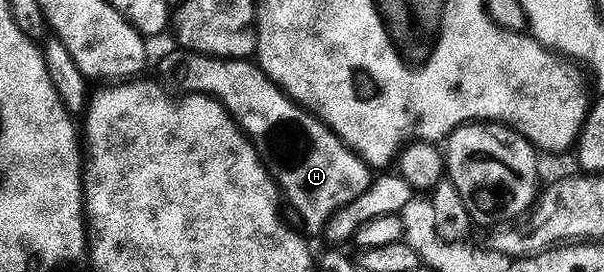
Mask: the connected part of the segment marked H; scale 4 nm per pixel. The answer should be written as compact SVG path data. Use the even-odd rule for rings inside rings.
M187 49L175 50L161 61L159 78L184 95L211 95L228 110L232 120L251 139L287 206L289 203L300 214L303 230L309 236L319 236L338 209L348 207L350 201L362 197L362 193L370 189L373 168L355 155L322 120L285 95L255 62L236 59L240 57L200 55Z

